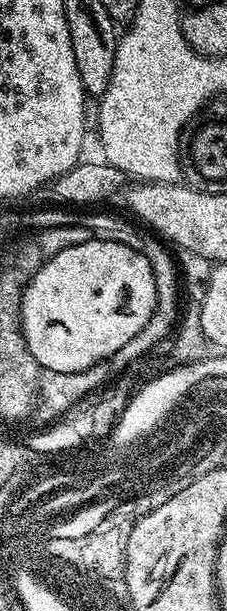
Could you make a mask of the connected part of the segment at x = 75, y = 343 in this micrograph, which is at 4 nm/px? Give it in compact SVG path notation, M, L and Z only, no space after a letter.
M95 236L91 237L89 242L76 244L76 248L64 248L64 252L56 252L56 256L52 256L52 260L48 260L43 266L39 266L33 271L33 277L22 294L22 334L29 354L42 370L51 370L57 374L78 374L82 370L92 368L98 362L111 358L120 348L124 348L124 344L128 344L128 340L132 340L132 336L136 336L136 332L140 332L140 328L144 328L144 324L148 324L148 320L156 308L157 291L154 273L145 253L141 250L134 250L118 242L102 241Z

